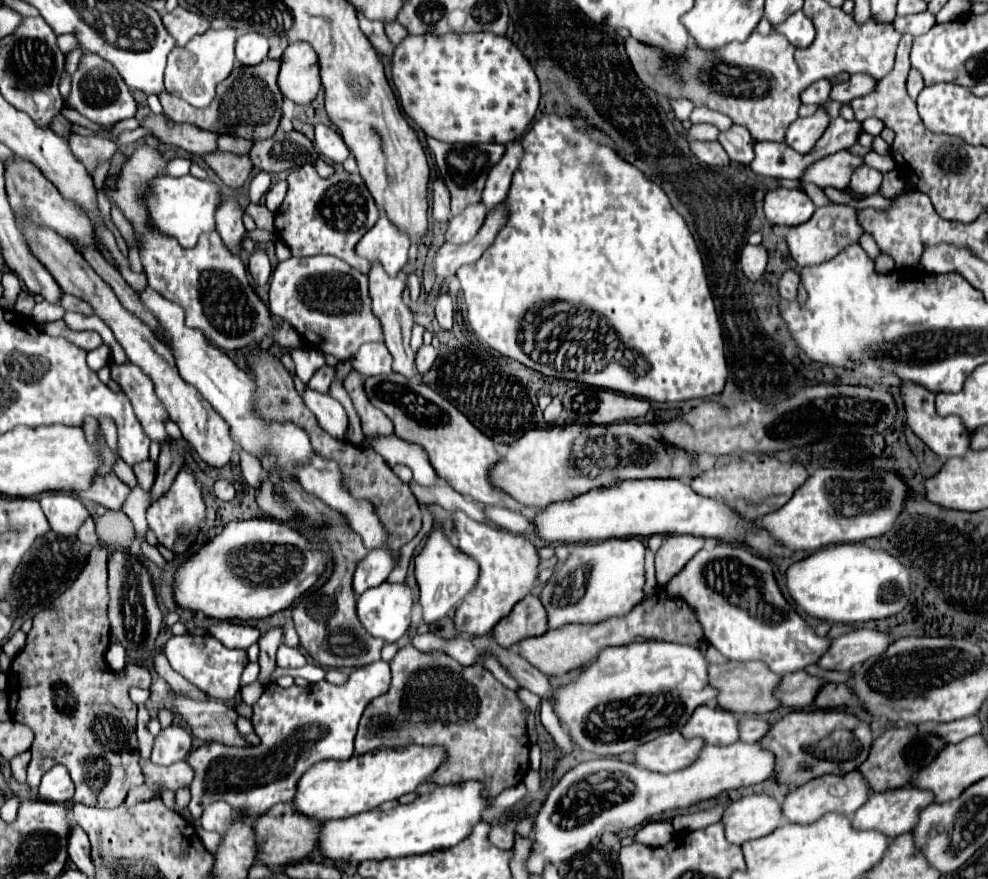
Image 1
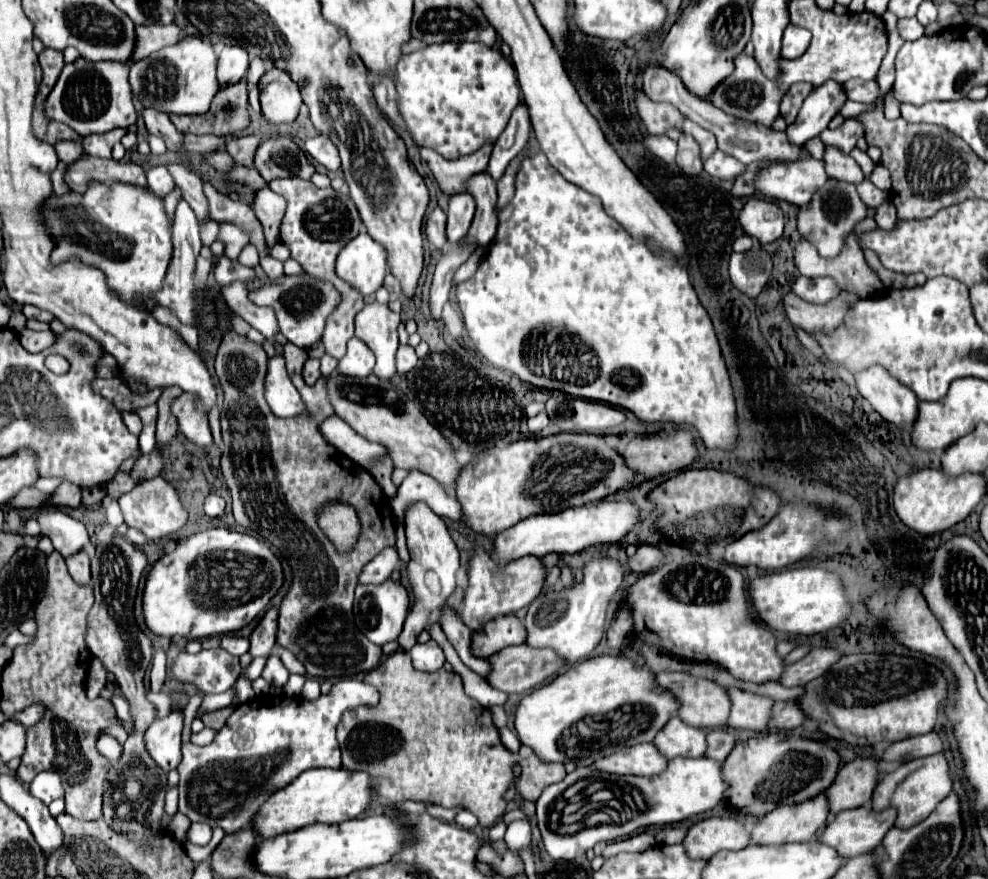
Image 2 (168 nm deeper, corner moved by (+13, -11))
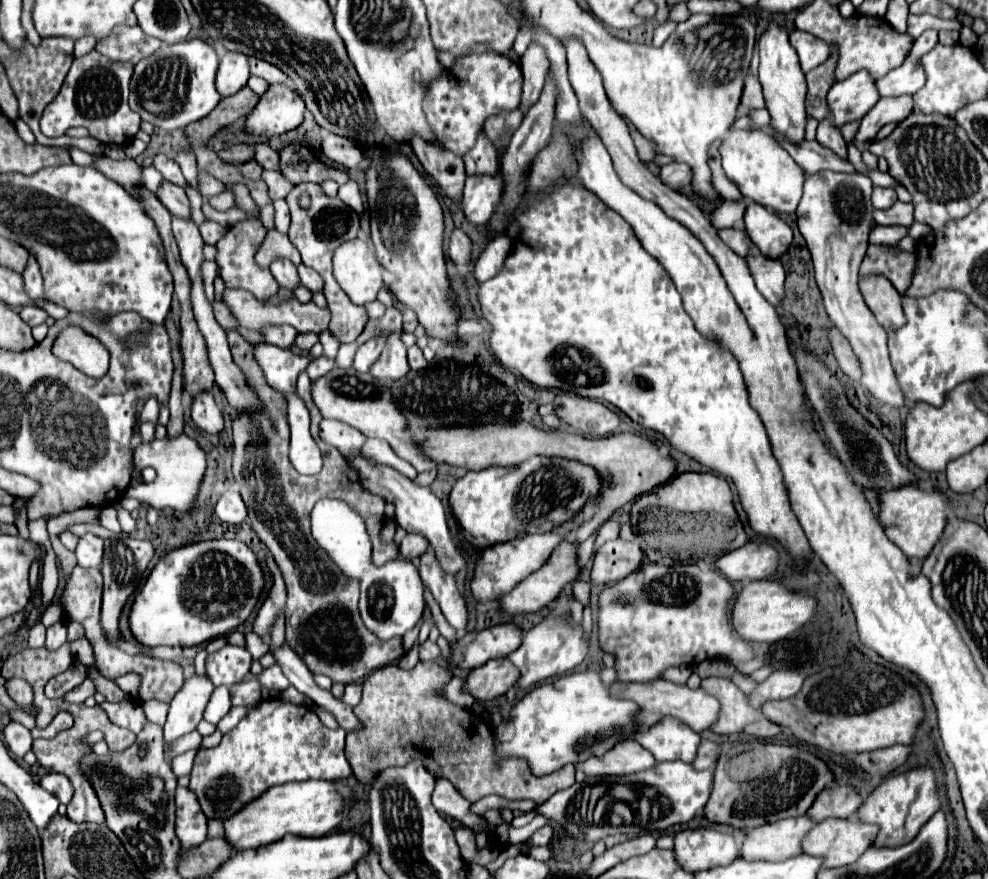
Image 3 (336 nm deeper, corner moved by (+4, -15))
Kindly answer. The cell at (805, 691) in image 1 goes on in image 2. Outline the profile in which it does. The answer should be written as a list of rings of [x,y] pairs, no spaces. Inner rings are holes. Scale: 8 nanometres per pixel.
[[[727,688],[733,708],[729,716],[729,726],[733,728],[749,728],[749,730],[765,730],[769,720],[773,718],[773,698],[743,692],[737,688]]]

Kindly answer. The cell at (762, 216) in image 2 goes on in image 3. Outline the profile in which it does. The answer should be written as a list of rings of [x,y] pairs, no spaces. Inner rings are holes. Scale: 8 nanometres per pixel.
[[[748,202],[744,220],[746,220],[746,234],[764,256],[780,258],[788,250],[792,242],[792,230],[782,218],[762,208],[760,204]]]

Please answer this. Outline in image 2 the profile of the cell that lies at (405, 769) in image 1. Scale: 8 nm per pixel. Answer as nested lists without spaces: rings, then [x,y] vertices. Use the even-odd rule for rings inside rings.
[[[347,768],[305,770],[301,776],[297,776],[297,780],[293,780],[293,784],[287,784],[281,788],[281,792],[273,792],[273,796],[261,806],[261,812],[257,812],[253,826],[257,832],[261,832],[263,838],[273,838],[285,832],[295,832],[315,822],[341,824],[345,820],[359,818],[369,808],[373,802],[373,790],[375,782],[369,772],[349,772]]]

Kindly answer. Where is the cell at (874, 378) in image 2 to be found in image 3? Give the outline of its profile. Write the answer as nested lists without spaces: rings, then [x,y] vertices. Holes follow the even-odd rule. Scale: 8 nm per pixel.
[[[820,170],[804,182],[804,196],[798,204],[796,216],[798,216],[798,228],[800,228],[802,236],[806,238],[808,250],[812,254],[812,262],[814,262],[814,270],[816,270],[816,284],[822,292],[826,312],[828,312],[832,324],[848,338],[854,354],[858,356],[858,360],[862,364],[862,370],[864,370],[862,386],[866,386],[868,392],[876,400],[890,404],[894,408],[900,408],[906,404],[906,400],[902,396],[902,390],[898,388],[894,370],[890,368],[890,356],[888,356],[888,348],[886,348],[886,332],[874,320],[874,314],[864,304],[860,290],[858,290],[858,268],[860,268],[860,262],[868,248],[868,232],[870,232],[870,220],[872,220],[872,210],[874,210],[870,194],[872,194],[872,182],[864,174],[840,174],[840,172]]]

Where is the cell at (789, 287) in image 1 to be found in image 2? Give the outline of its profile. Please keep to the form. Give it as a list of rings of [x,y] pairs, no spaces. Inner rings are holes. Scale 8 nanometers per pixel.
[[[789,292],[783,296],[783,310],[787,318],[805,332],[833,332],[833,328],[837,328],[837,324],[843,320],[847,304],[855,300],[857,296],[841,292],[841,296],[831,300],[827,306],[813,306]]]

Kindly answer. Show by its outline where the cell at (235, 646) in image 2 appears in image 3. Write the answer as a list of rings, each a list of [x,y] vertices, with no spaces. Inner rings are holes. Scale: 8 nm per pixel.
[[[250,632],[246,634],[246,650],[252,654],[254,660],[258,660],[268,652],[268,644],[256,632]]]

